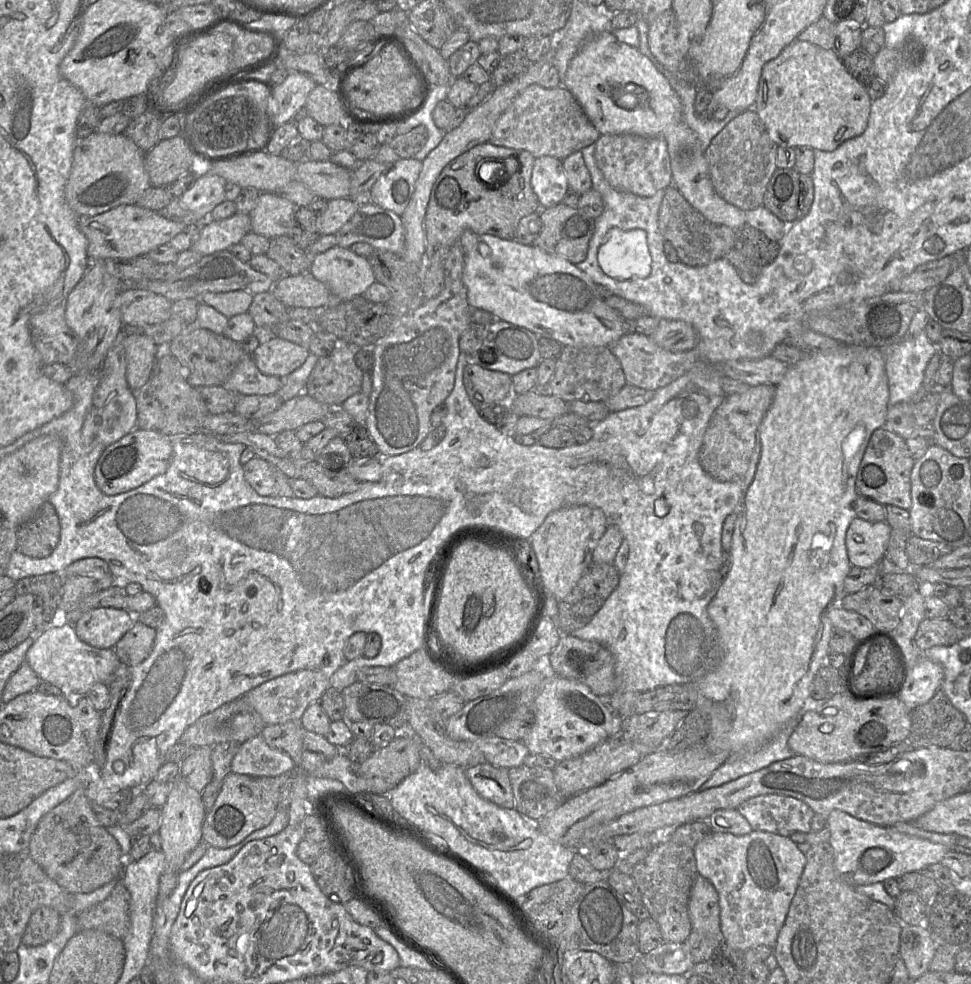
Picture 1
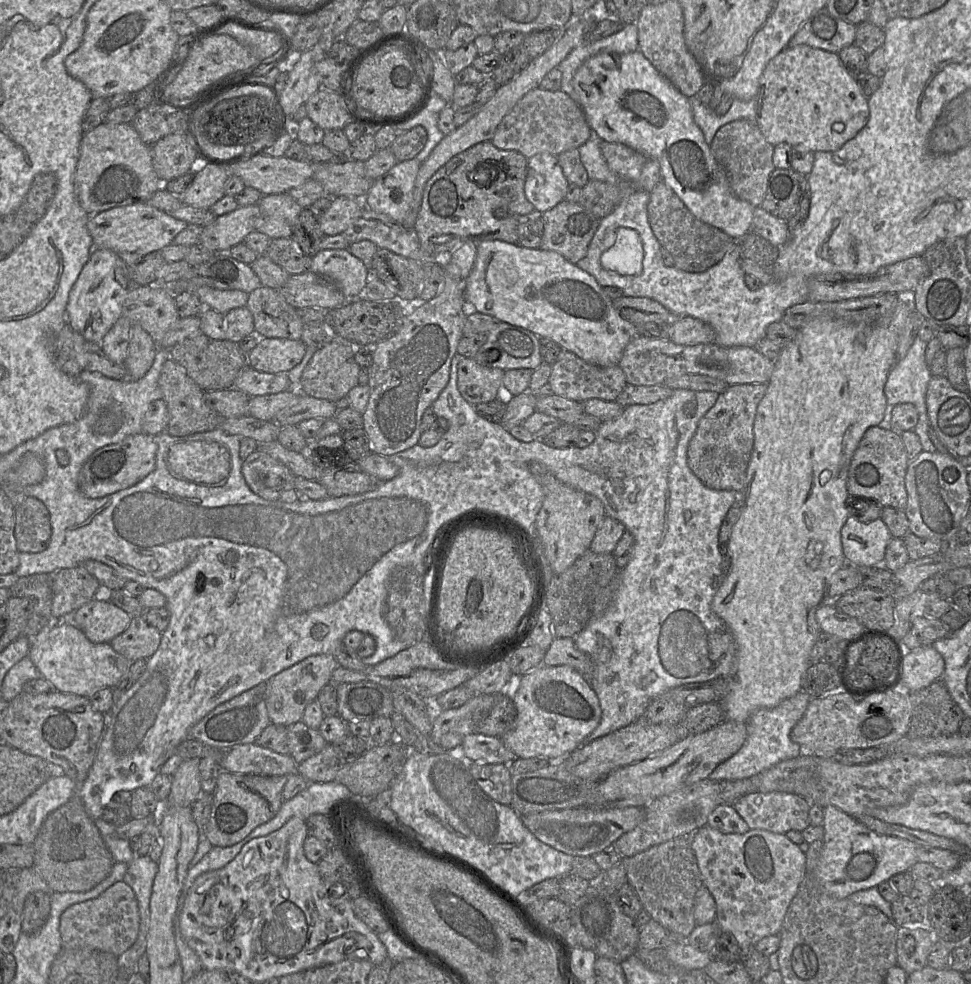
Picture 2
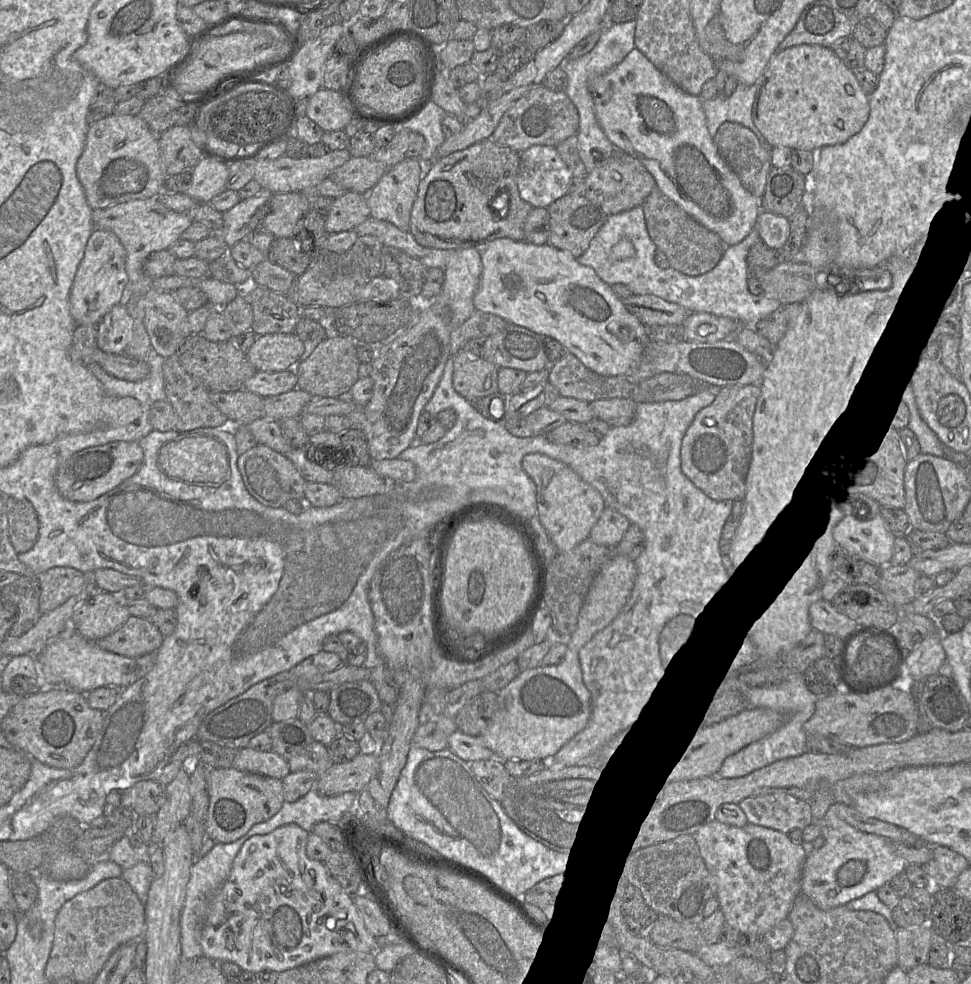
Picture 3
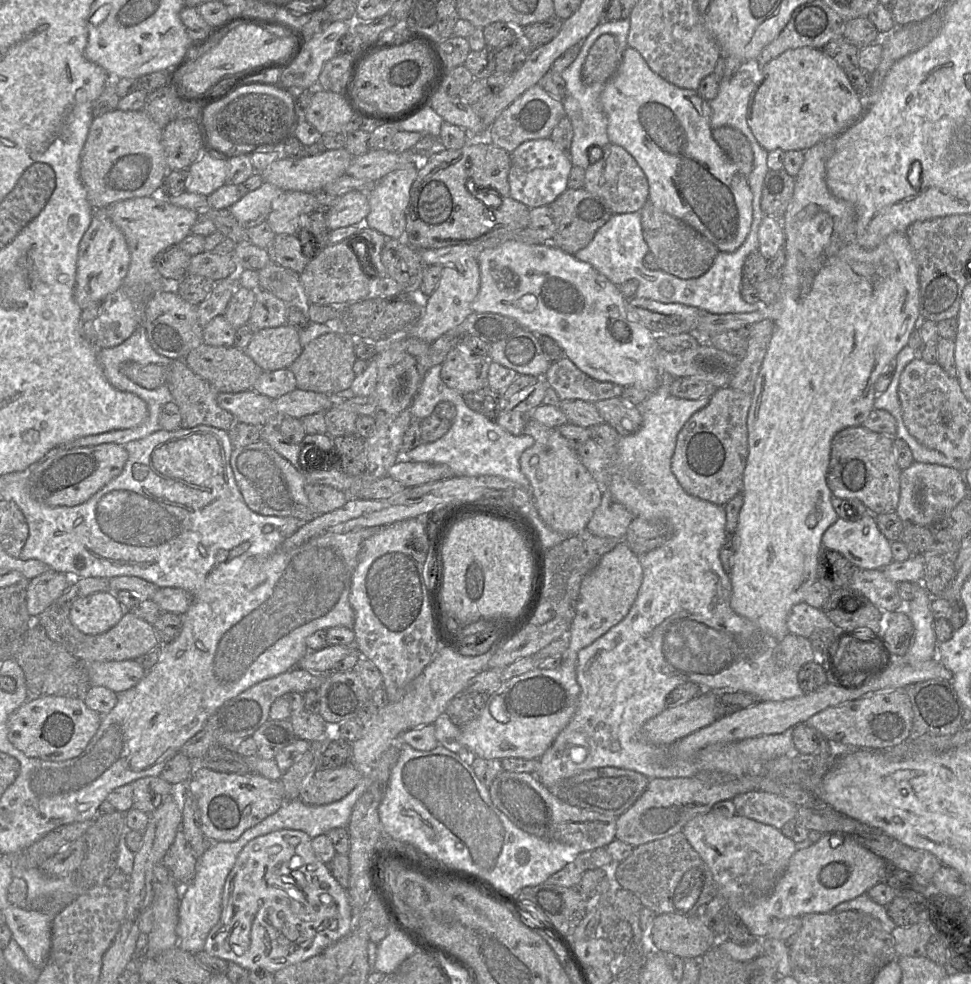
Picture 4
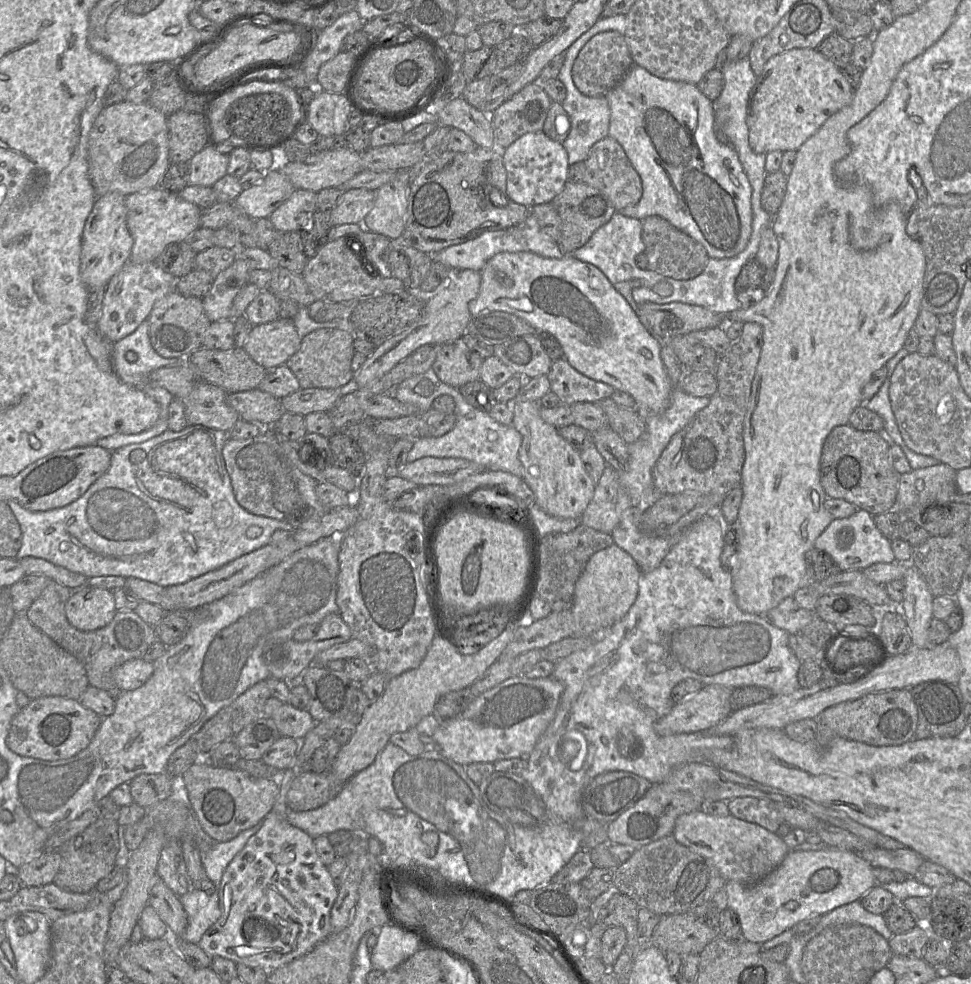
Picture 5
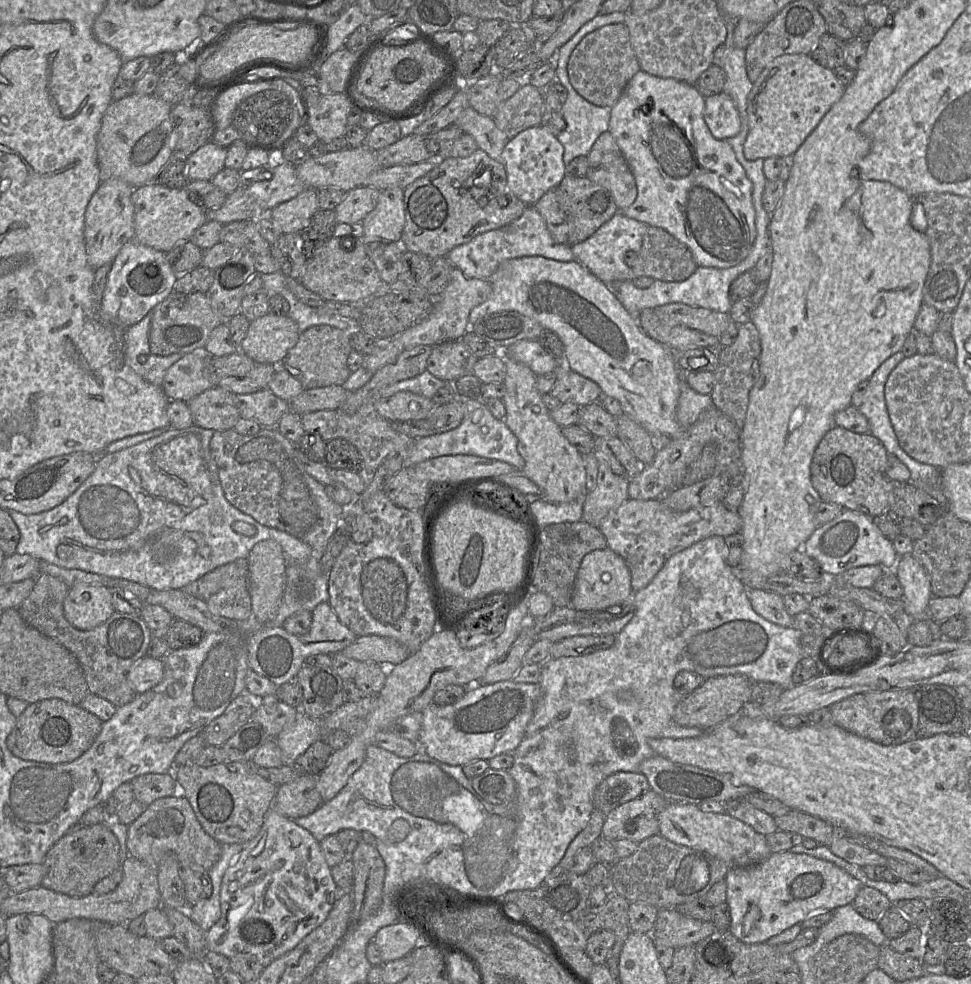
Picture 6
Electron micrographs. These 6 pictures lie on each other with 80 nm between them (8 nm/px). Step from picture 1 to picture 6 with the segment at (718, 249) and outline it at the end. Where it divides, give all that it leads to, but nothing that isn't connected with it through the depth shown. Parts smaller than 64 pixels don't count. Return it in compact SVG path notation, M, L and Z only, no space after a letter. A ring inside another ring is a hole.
M648 226L642 248L631 267L635 278L649 276L666 282L684 281L697 268L690 249L655 226Z

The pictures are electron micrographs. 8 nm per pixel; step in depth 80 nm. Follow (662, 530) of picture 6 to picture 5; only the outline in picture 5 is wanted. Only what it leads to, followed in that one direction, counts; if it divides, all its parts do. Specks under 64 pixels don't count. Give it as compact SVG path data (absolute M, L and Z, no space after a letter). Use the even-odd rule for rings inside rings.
M637 506L627 508L611 535L614 543L633 557L641 572L648 573L660 565L682 531L665 537L643 532L639 528L639 515L644 510Z

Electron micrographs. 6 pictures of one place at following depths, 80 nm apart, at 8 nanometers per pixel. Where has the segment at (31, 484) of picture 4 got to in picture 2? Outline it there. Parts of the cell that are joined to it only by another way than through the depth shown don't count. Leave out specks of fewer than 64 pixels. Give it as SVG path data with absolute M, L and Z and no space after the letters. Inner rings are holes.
M140 433L95 451L79 474L80 491L89 498L98 499L137 484L155 470L157 449L154 437Z

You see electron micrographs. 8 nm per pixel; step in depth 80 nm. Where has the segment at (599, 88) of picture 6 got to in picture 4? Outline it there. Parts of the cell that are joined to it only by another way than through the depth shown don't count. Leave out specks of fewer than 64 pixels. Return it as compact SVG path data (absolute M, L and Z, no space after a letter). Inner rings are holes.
M611 34L601 35L591 47L582 70L583 80L586 83L606 82L616 72L623 51Z

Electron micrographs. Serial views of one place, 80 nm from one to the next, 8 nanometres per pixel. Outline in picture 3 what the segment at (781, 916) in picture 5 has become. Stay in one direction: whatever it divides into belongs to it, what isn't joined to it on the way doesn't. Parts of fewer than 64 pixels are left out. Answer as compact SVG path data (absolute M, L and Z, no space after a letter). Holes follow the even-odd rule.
M837 817L830 819L829 827L823 827L821 835L824 836L825 842L819 849L812 850L807 855L801 875L801 893L821 909L843 906L869 892L877 891L879 887L889 883L893 877L905 872L909 865L907 860L896 852L895 842L893 842L895 840L862 832Z

